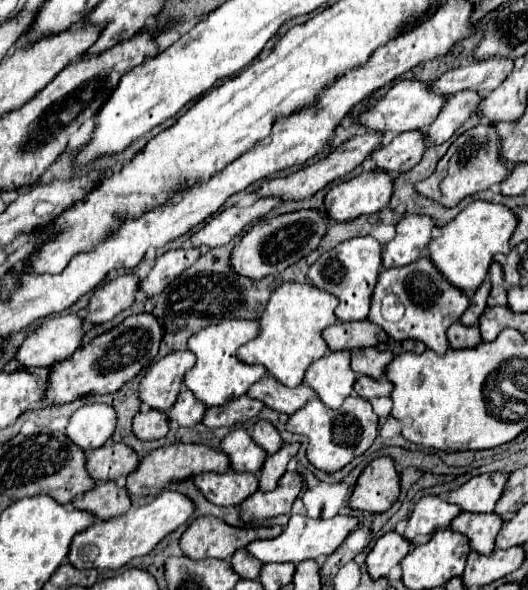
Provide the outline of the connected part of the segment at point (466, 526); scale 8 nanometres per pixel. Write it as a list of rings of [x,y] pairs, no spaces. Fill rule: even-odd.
[[[462,512],[454,518],[454,522],[450,524],[452,530],[466,534],[470,538],[470,546],[472,550],[480,552],[480,554],[490,554],[496,544],[496,534],[500,532],[504,520],[498,514],[480,514],[480,512]]]

